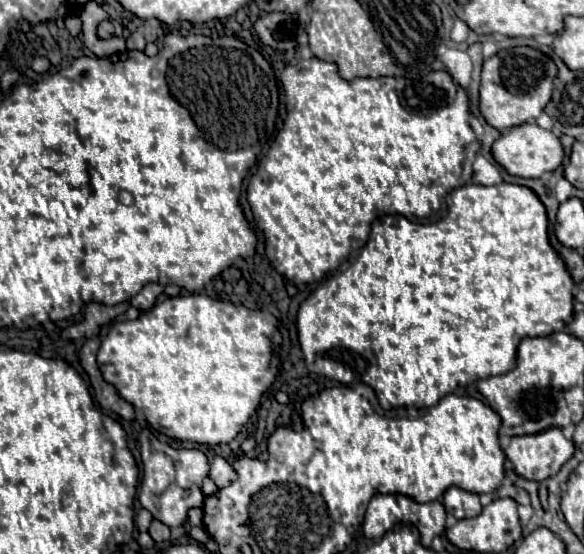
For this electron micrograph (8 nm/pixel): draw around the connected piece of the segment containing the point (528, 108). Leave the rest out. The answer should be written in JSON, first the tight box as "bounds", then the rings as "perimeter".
{"bounds":[481,46,557,128],"perimeter":[[[515,46],[499,50],[495,56],[483,62],[481,76],[481,114],[485,120],[497,128],[513,128],[535,120],[553,96],[553,86],[557,78],[557,64],[549,54],[543,54],[531,46]]]}

